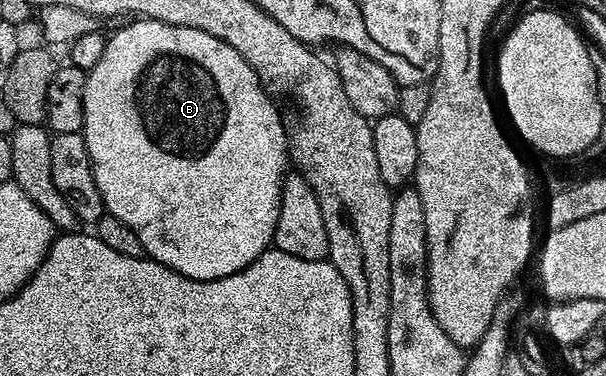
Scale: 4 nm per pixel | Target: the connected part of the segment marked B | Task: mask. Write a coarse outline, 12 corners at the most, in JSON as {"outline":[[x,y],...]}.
{"outline":[[134,18],[84,86],[106,212],[228,278],[288,149],[252,66]]}

